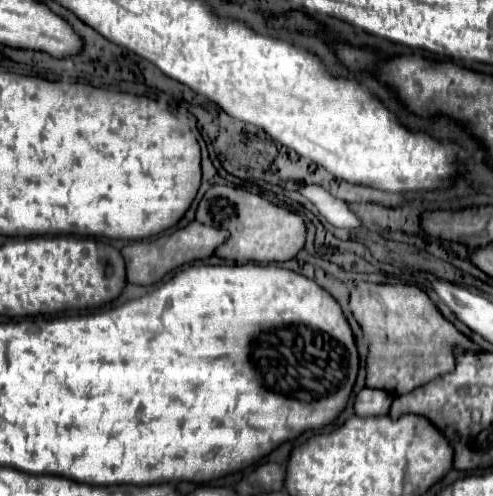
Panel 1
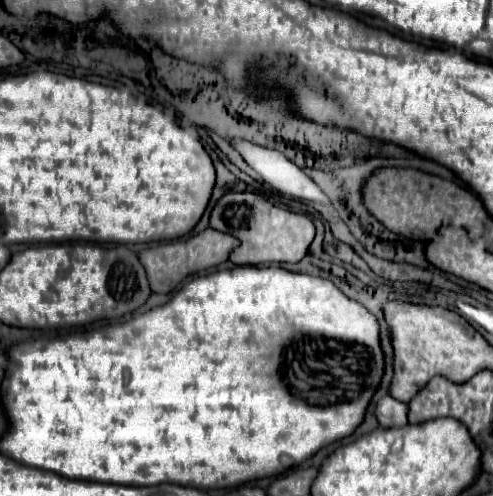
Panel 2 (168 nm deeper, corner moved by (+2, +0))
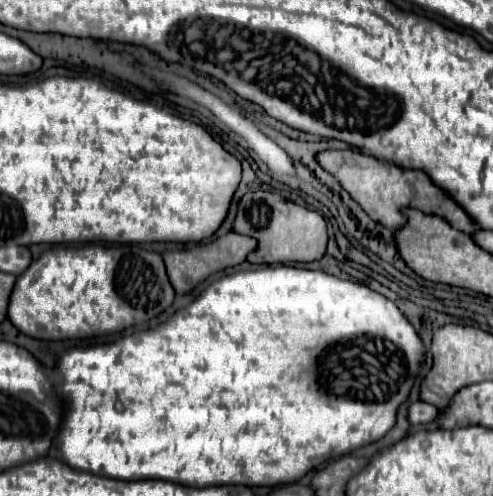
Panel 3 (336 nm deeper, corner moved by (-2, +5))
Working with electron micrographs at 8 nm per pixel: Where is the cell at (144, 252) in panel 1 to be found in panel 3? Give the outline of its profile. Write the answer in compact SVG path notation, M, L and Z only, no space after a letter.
M228 233L220 239L214 239L210 243L202 243L202 245L194 245L194 247L188 247L188 249L180 249L180 251L168 251L164 255L164 263L166 263L166 269L168 269L168 277L176 289L176 293L190 293L198 283L202 283L204 279L208 279L212 273L218 273L226 267L234 267L234 265L240 265L246 261L248 253L254 251L256 247L256 239L250 239L246 235L238 235L238 233Z

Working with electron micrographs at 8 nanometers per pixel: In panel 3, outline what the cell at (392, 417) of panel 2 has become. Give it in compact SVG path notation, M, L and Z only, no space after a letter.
M418 401L418 403L410 405L408 417L410 417L410 423L412 423L412 425L432 423L432 421L438 417L438 407L434 407L434 405L430 405L430 403L424 403L424 401Z

